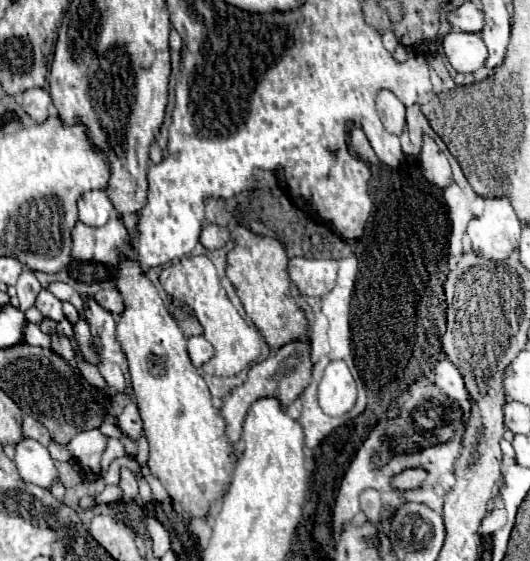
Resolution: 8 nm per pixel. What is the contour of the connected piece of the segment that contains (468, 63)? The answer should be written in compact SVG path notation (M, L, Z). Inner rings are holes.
M452 30L442 38L442 50L456 72L476 72L484 66L488 50L478 34Z

